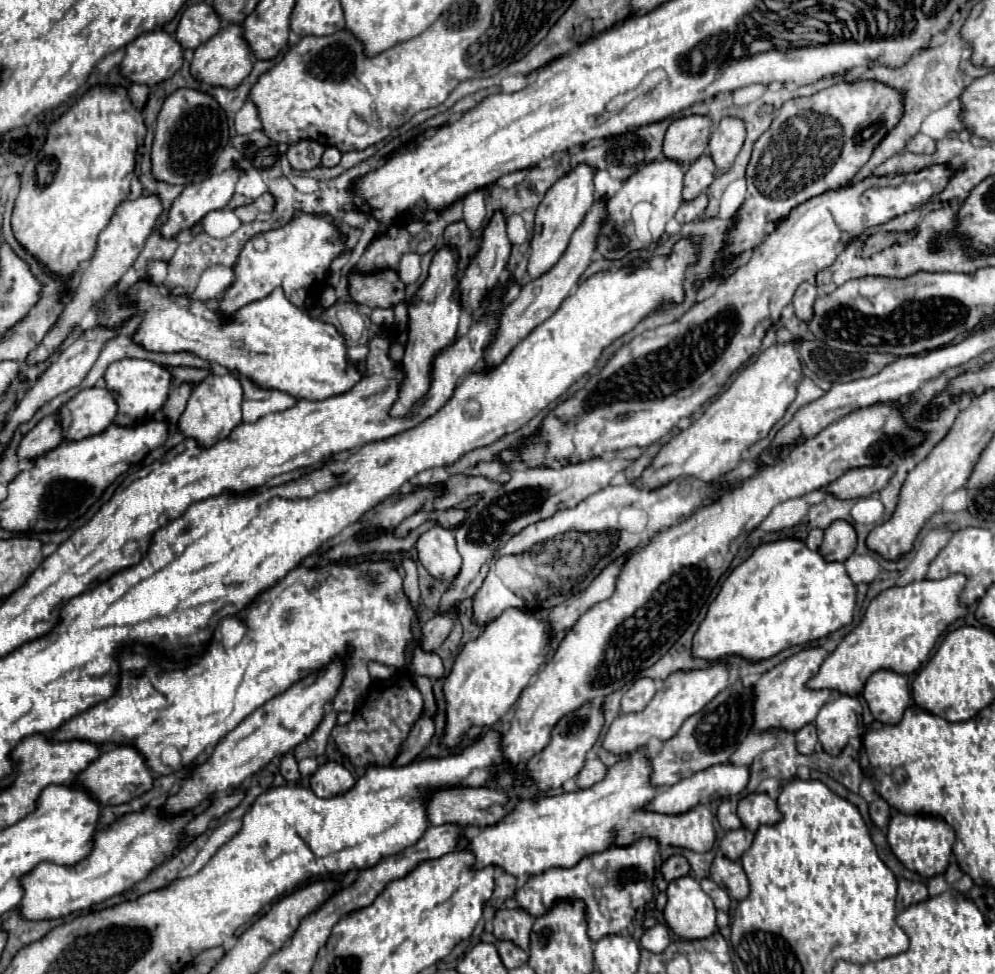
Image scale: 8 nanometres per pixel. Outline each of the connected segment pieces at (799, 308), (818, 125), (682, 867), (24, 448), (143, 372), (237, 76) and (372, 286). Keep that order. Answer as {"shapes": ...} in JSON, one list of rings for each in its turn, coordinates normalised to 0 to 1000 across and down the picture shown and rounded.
{"shapes":[[[[807,291],[803,293],[803,297],[799,299],[797,305],[797,315],[799,315],[799,323],[803,325],[803,330],[813,332],[817,328],[817,309],[821,305],[821,295]]],[[[881,83],[843,85],[815,100],[791,104],[779,116],[775,130],[757,149],[749,178],[751,200],[739,219],[739,229],[731,235],[725,266],[719,272],[727,274],[737,264],[757,258],[777,239],[777,231],[807,206],[853,190],[883,145],[904,126],[906,104],[904,93]]],[[[676,878],[664,888],[664,896],[666,896],[668,905],[678,905],[678,902],[682,902],[686,898],[692,898],[692,892],[694,890],[692,890],[692,886],[690,886],[690,882],[686,878]]],[[[49,426],[41,430],[19,455],[17,469],[19,471],[37,471],[43,465],[55,461],[63,453],[61,449],[61,436],[57,432],[57,426]]],[[[142,369],[116,371],[106,381],[104,389],[106,389],[106,397],[112,401],[112,406],[116,408],[116,414],[120,418],[114,434],[122,436],[122,438],[132,438],[136,434],[148,432],[154,426],[158,426],[158,422],[168,412],[168,406],[172,399],[172,383],[154,371],[142,371]]],[[[228,24],[216,38],[212,38],[212,42],[208,42],[208,44],[200,46],[200,50],[196,50],[196,59],[192,63],[192,77],[200,85],[236,91],[252,75],[252,69],[254,69],[254,59],[252,59],[248,42],[244,40],[242,28]]],[[[393,276],[375,282],[355,280],[351,284],[351,303],[367,315],[397,315],[407,307],[407,293]]]]}

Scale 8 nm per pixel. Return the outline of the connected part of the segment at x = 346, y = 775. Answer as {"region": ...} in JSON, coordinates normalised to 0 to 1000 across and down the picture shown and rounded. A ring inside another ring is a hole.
{"region":[[[327,781],[313,798],[313,810],[319,818],[337,818],[357,806],[355,796],[339,781]]]}

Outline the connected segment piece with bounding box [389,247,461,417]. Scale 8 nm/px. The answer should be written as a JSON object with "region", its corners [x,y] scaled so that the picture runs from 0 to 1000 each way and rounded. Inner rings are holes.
{"region":[[[441,256],[433,268],[431,282],[427,291],[421,295],[419,305],[411,309],[411,342],[409,342],[409,352],[407,352],[407,364],[403,369],[403,379],[405,379],[405,389],[401,393],[401,408],[393,416],[391,426],[393,428],[407,428],[413,418],[429,403],[433,397],[433,381],[435,381],[435,369],[441,364],[443,358],[451,356],[457,348],[459,342],[459,332],[463,323],[463,313],[461,313],[461,297],[459,297],[459,266],[455,256]]]}

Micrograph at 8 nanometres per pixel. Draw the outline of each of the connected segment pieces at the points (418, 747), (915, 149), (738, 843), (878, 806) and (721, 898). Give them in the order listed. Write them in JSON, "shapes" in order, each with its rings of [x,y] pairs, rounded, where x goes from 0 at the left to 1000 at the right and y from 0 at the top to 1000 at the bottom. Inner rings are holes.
{"shapes":[[[[425,734],[425,736],[417,742],[417,746],[413,748],[413,753],[411,753],[409,761],[405,763],[403,773],[401,773],[401,777],[395,781],[395,785],[409,785],[409,783],[413,783],[425,769],[431,767],[435,753],[437,753],[435,738],[429,736],[429,734]]],[[[920,139],[914,145],[914,155],[916,157],[940,157],[940,145],[932,139]]],[[[749,849],[739,851],[739,853],[731,853],[729,859],[725,861],[725,874],[733,880],[733,882],[743,882],[757,866],[757,855]]],[[[881,818],[881,820],[873,826],[873,837],[875,837],[877,845],[879,845],[883,851],[887,851],[887,849],[891,849],[891,845],[893,845],[895,829],[891,826],[891,822],[887,822],[885,818]]],[[[707,902],[707,905],[705,905],[705,911],[707,911],[707,915],[717,923],[717,927],[719,927],[719,931],[721,931],[723,935],[733,935],[733,931],[735,931],[733,919],[731,919],[723,909],[719,909],[715,902]]]]}

